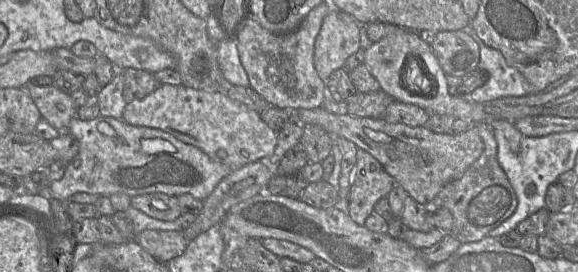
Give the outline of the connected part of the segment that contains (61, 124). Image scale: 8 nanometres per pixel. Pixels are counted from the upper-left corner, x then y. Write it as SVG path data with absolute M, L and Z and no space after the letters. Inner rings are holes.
M27 84L25 89L38 108L42 119L59 132L68 130L71 120L76 116L76 108L70 95L54 85L38 87Z

